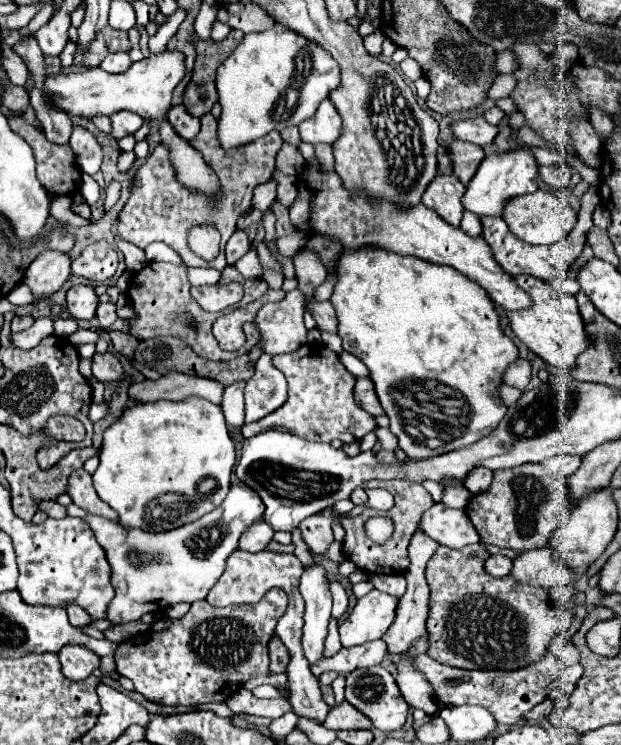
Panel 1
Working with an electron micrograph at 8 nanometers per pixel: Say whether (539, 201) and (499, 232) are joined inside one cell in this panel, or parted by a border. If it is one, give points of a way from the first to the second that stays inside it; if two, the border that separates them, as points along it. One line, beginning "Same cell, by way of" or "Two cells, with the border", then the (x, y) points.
Two cells, with the border (503, 217), (512, 234), (515, 234), (520, 240), (524, 240), (528, 244), (550, 245), (563, 240), (575, 228), (578, 221), (577, 213)

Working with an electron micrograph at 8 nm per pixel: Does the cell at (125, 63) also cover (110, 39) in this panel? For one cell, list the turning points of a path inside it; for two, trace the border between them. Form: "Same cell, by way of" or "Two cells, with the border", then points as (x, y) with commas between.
Two cells, with the border (100, 67), (100, 64), (104, 61), (104, 58), (108, 56), (108, 54), (113, 54), (116, 52), (128, 53)

